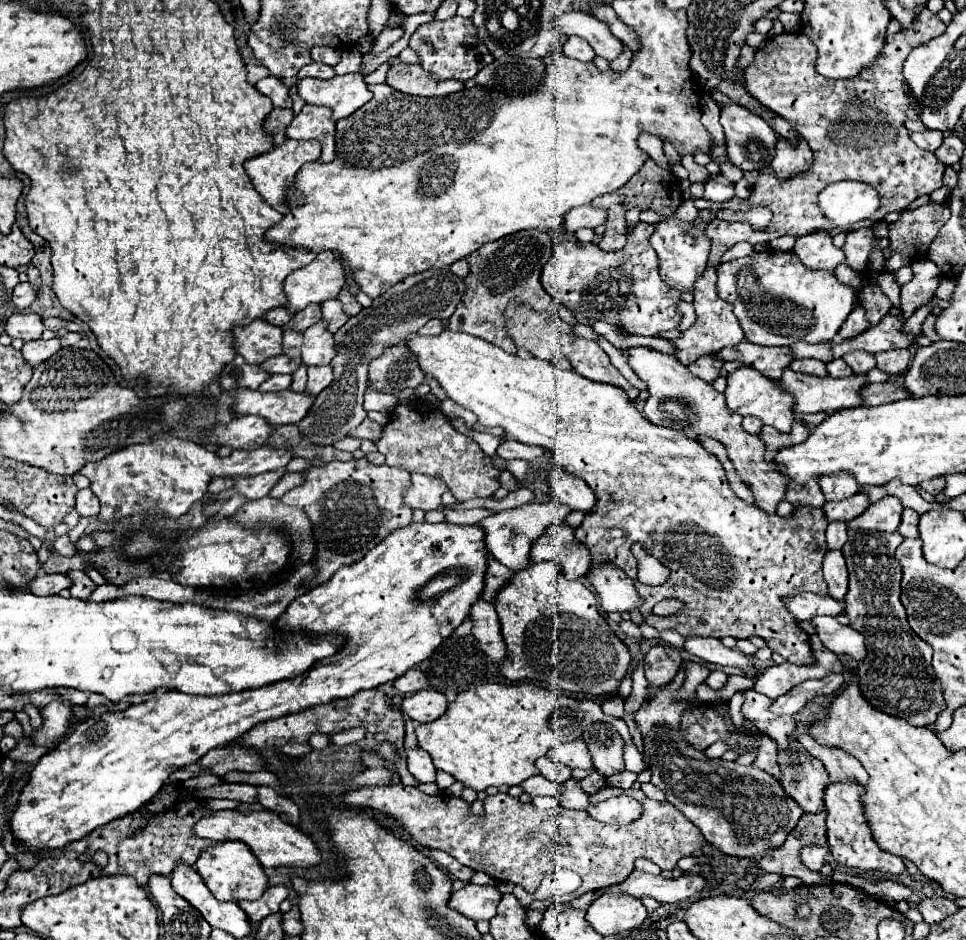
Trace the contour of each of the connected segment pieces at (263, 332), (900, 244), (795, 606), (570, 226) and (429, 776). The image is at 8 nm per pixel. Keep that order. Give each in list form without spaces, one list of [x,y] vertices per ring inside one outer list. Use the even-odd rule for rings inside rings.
[[[255,319],[245,327],[233,327],[235,351],[247,363],[263,363],[267,357],[281,353],[281,327]]]
[[[927,203],[917,209],[905,209],[899,219],[889,223],[889,249],[909,257],[911,261],[923,259],[929,253],[933,237],[949,221],[949,209],[945,203]]]
[[[799,593],[795,597],[785,597],[785,607],[797,619],[811,619],[815,615],[837,615],[843,611],[843,603],[835,601],[833,597],[821,597],[815,593]]]
[[[581,205],[577,209],[571,209],[565,215],[565,229],[567,231],[577,231],[581,227],[595,229],[597,225],[605,223],[605,219],[607,219],[607,213],[603,209],[597,209],[591,205]]]
[[[407,721],[405,725],[405,751],[407,751],[407,765],[409,765],[409,773],[419,781],[419,783],[429,783],[435,781],[435,765],[429,757],[429,753],[425,753],[415,739],[415,723]]]

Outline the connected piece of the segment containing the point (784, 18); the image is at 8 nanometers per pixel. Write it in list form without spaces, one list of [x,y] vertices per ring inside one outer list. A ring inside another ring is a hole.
[[[779,13],[779,21],[783,23],[783,27],[785,27],[787,33],[801,29],[799,27],[799,15],[795,15],[795,13]]]

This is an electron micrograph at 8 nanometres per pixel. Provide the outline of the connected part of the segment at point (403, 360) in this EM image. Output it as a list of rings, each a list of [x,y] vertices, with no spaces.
[[[405,343],[393,345],[381,357],[369,363],[369,387],[379,393],[399,395],[403,389],[415,389],[425,379],[419,369],[415,355],[405,347]]]

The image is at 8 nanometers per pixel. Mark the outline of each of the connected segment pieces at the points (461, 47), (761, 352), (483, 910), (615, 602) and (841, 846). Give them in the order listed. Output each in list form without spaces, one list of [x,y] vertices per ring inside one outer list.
[[[451,17],[447,21],[433,19],[417,27],[417,31],[409,39],[409,47],[419,55],[421,67],[431,73],[435,81],[467,81],[477,75],[477,71],[493,61],[487,45],[477,37],[477,27],[471,19],[465,17]]]
[[[741,341],[735,347],[729,349],[721,349],[717,353],[717,357],[721,361],[739,361],[747,367],[757,369],[759,373],[763,373],[769,379],[779,379],[783,375],[783,369],[789,367],[789,363],[793,361],[789,347],[768,347],[763,345],[753,345],[749,341]]]
[[[469,883],[463,889],[451,893],[449,907],[473,921],[481,921],[481,919],[489,921],[491,917],[495,917],[499,901],[501,901],[501,893],[493,885]]]
[[[609,563],[593,565],[589,569],[589,583],[599,595],[605,613],[631,611],[641,605],[633,581],[625,575],[623,569],[617,569],[617,565],[609,565]]]
[[[833,781],[825,787],[825,811],[827,811],[827,843],[833,857],[849,867],[857,869],[877,869],[885,873],[899,875],[905,871],[905,863],[901,857],[883,851],[871,835],[871,829],[863,817],[863,807],[859,797],[863,795],[863,787],[857,781]]]

